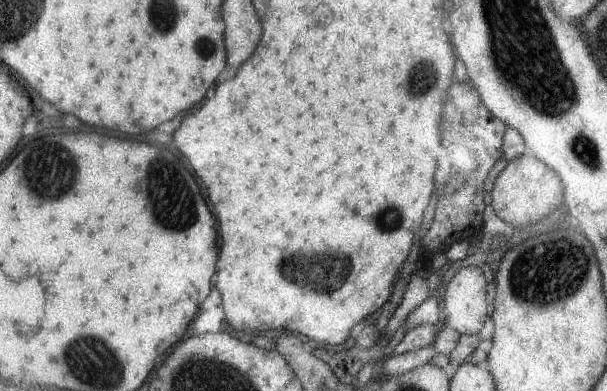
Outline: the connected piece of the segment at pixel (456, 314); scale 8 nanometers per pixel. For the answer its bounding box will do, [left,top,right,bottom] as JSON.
[440,265,488,335]

